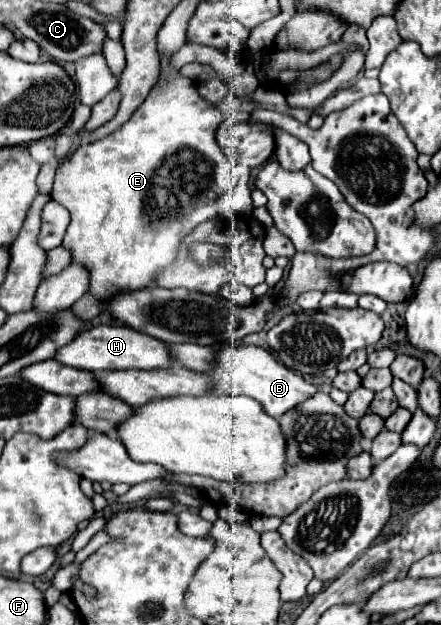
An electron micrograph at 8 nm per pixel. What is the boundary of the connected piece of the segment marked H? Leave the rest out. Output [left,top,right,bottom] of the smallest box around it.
[54,324,172,372]

